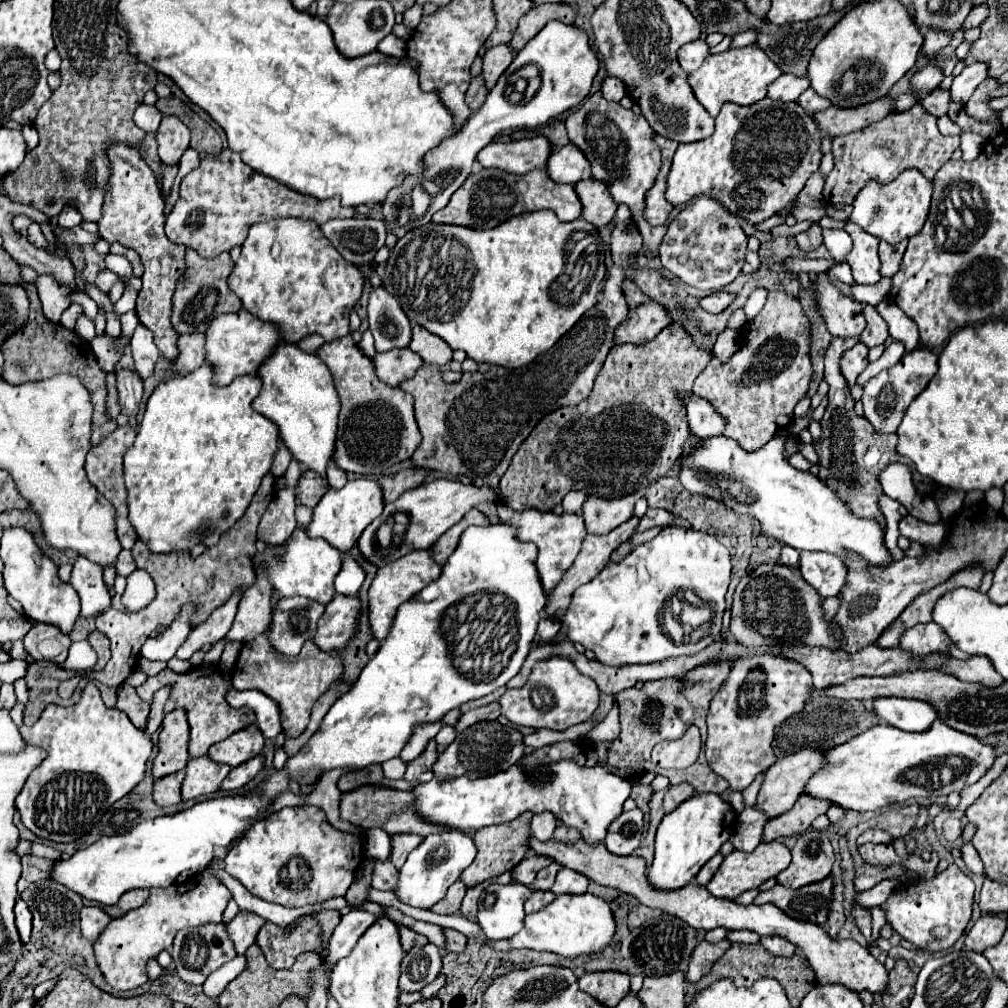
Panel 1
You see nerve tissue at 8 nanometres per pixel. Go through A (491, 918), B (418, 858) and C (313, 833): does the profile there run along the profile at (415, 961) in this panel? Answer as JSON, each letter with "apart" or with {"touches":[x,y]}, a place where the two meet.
{"A":"apart","B":"apart","C":"apart"}

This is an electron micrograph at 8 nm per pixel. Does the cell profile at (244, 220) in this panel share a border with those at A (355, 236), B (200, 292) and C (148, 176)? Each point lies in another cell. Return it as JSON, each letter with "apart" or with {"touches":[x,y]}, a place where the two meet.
{"A":{"touches":[339,218]},"B":{"touches":[205,256]},"C":{"touches":[169,238]}}

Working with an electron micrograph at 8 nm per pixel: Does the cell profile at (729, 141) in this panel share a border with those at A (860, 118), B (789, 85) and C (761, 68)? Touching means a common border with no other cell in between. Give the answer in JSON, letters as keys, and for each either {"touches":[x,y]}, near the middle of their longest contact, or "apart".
{"A":{"touches":[818,126]},"B":{"touches":[780,100]},"C":{"touches":[738,104]}}

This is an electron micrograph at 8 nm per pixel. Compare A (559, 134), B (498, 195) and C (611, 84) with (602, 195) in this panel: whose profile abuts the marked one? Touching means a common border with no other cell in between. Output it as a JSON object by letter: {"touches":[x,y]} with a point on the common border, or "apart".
{"A":"apart","B":{"touches":[579,199]},"C":"apart"}

